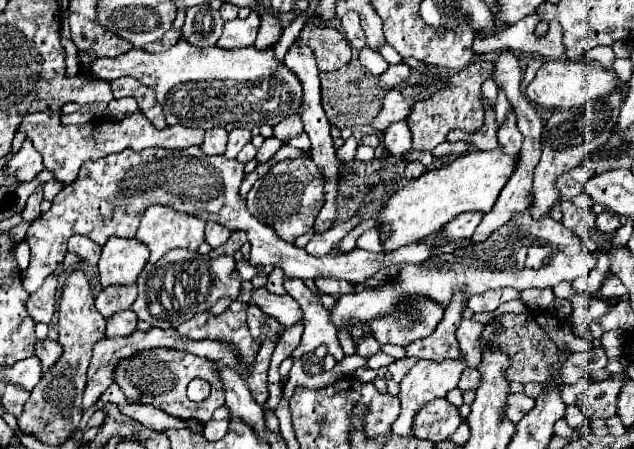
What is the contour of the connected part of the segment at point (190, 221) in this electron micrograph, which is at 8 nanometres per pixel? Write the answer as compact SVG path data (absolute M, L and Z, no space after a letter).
M152 205L140 221L136 239L150 249L150 263L156 263L170 249L196 251L204 241L204 221L164 205Z

